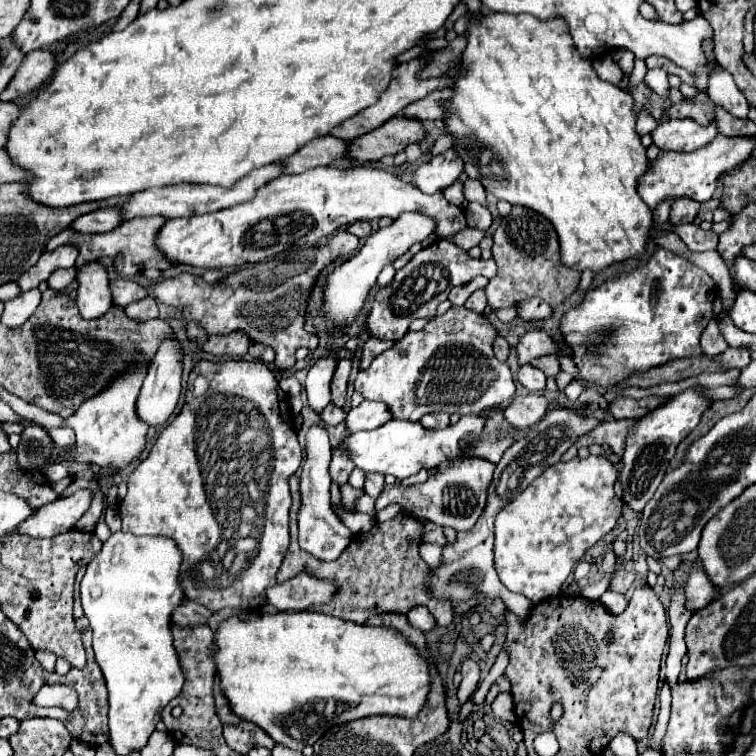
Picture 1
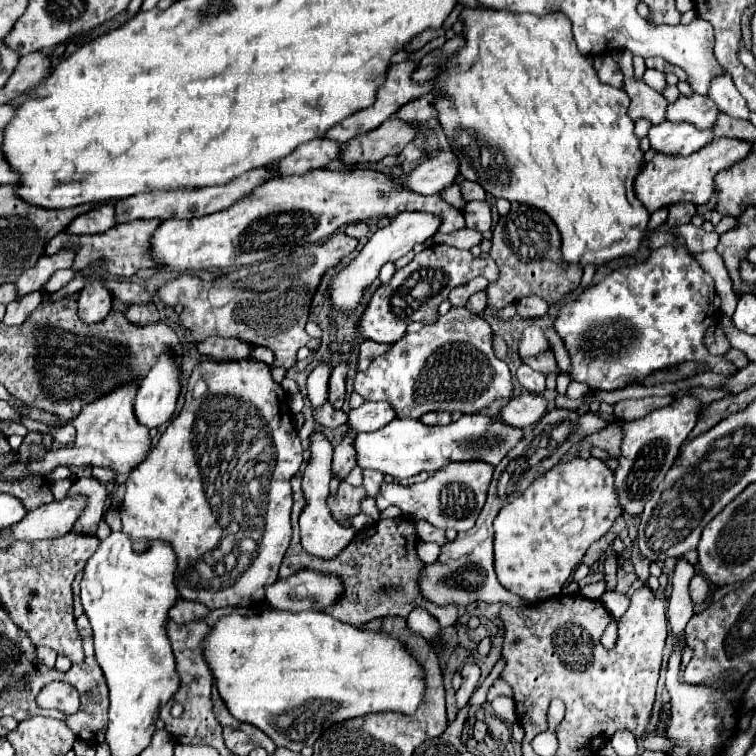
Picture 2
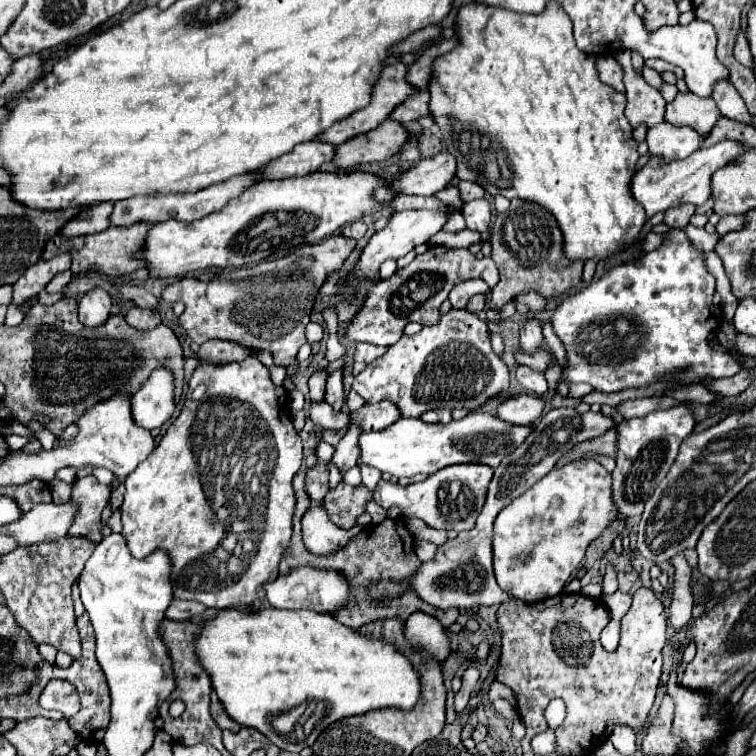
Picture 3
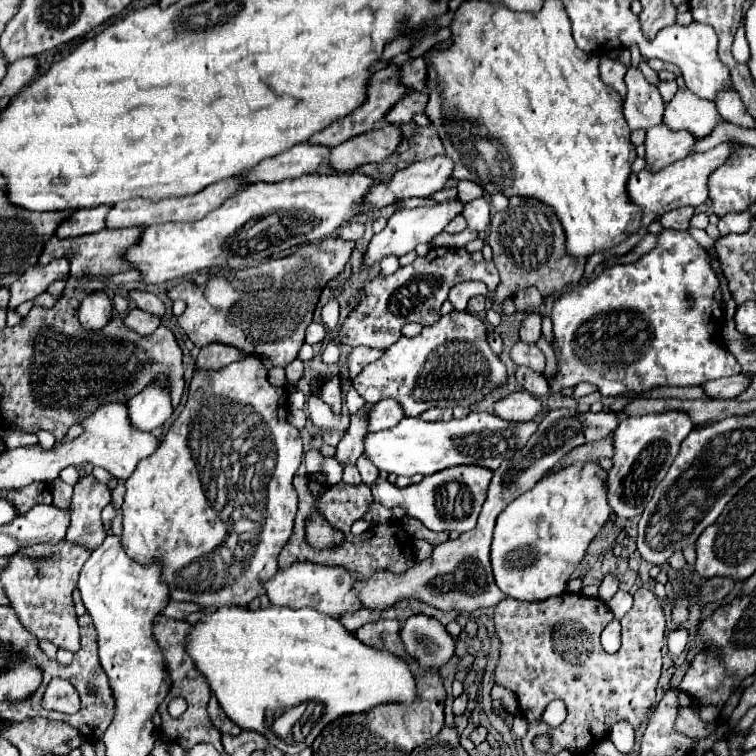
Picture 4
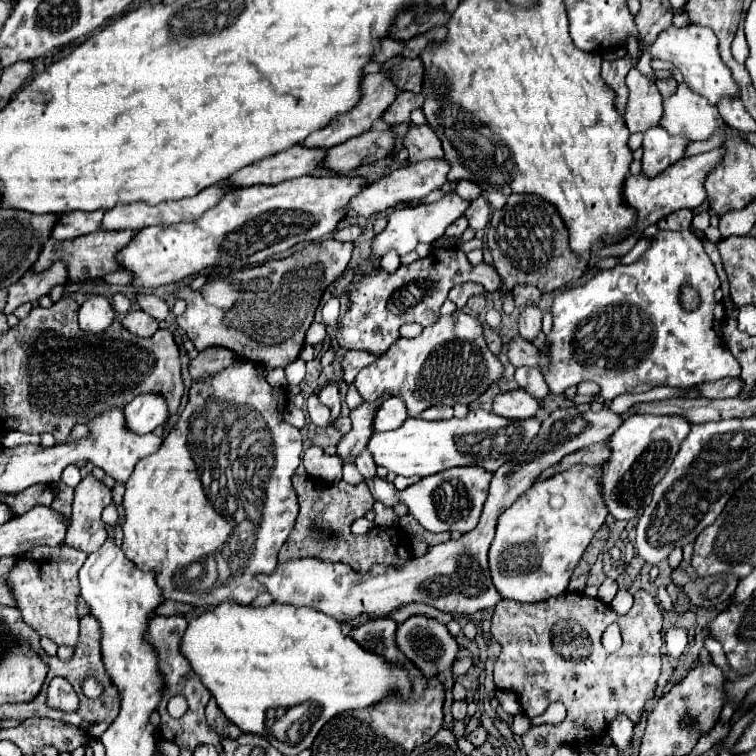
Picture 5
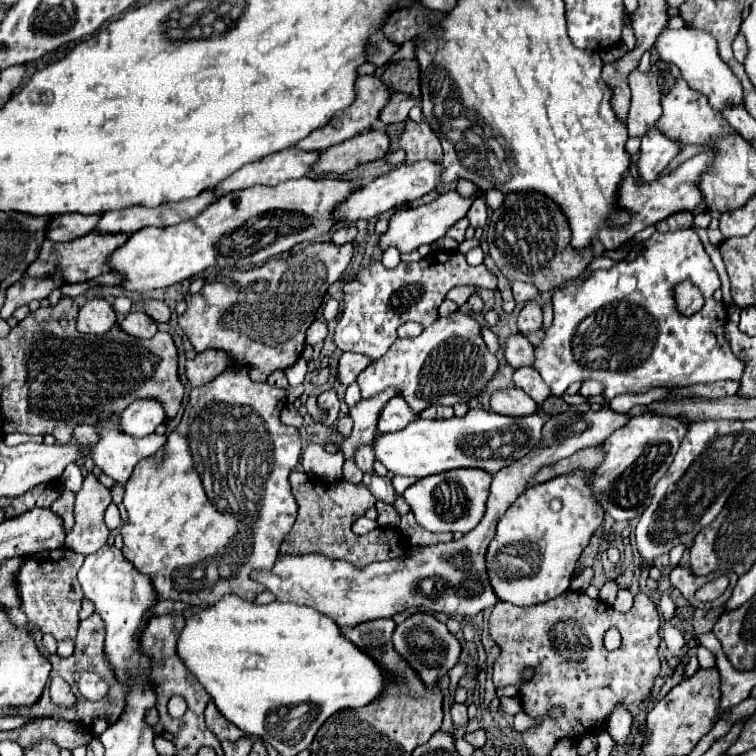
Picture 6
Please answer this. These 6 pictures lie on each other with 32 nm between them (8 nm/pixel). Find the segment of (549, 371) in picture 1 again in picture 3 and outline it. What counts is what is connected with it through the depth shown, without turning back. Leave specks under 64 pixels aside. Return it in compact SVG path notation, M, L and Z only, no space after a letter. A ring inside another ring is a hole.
M518 348L514 356L516 356L518 364L526 364L526 366L530 366L536 372L546 372L548 366L552 364L552 356L546 350L538 350L538 352L534 352L534 354L528 356L528 354L522 354L520 348Z

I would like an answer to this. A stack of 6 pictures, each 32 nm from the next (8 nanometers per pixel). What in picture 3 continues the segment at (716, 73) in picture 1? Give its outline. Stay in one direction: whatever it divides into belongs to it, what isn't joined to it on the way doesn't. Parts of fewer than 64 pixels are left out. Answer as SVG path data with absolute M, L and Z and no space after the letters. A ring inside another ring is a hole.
M722 78L714 84L712 100L716 102L720 114L738 122L748 122L748 124L752 122L750 112L746 110L746 104L742 102L742 96L738 94L738 90L734 90L730 78Z

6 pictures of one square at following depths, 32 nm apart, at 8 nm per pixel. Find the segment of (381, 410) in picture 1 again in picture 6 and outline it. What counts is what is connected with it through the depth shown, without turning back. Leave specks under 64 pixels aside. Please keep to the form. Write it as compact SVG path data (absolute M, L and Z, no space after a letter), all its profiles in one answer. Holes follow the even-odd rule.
M394 396L382 408L382 414L378 418L378 432L396 432L396 430L402 430L412 420L416 420L416 416L410 412L408 404L402 400L402 396Z

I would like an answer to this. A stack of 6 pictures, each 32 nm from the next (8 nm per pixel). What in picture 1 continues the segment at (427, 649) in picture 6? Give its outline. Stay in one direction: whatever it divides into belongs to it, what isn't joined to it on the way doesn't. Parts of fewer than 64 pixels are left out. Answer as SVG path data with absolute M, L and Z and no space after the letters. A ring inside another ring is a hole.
M414 606L406 616L408 616L410 624L414 628L420 628L422 632L430 632L436 626L436 620L432 618L432 614L426 608L422 608L422 606Z

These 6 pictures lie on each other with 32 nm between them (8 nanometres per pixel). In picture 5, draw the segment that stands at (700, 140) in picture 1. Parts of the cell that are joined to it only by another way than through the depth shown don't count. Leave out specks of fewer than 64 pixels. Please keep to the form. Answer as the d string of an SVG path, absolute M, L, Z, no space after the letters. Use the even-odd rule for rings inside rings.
M654 126L644 132L644 156L642 172L646 176L656 176L670 164L684 158L690 140L686 136L672 136L664 126Z

